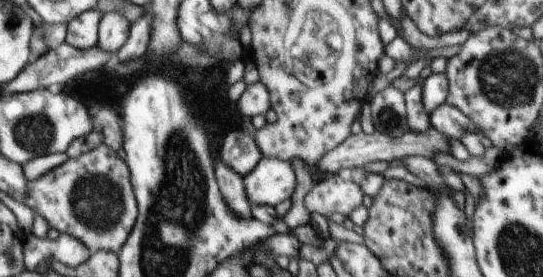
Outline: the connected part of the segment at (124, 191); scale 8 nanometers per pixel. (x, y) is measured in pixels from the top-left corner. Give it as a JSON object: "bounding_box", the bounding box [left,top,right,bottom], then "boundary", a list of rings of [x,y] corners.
{"bounding_box":[24,145,138,254],"boundary":[[[98,145],[80,157],[69,158],[56,169],[42,175],[40,179],[28,180],[24,205],[32,209],[34,214],[42,215],[48,221],[49,228],[78,237],[92,253],[107,250],[118,254],[120,247],[128,239],[138,216],[137,201],[134,199],[134,191],[130,185],[130,171],[128,171],[126,163],[118,157],[116,151],[106,145]]]}

